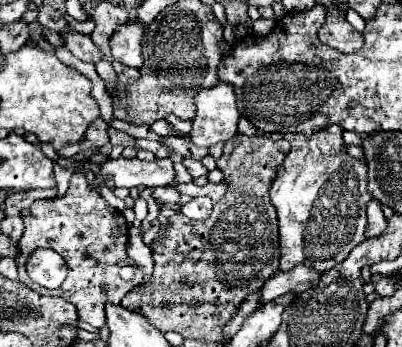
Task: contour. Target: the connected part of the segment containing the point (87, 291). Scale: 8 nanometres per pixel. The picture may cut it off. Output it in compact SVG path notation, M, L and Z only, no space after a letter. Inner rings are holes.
M72 176L70 182L70 190L64 198L36 200L30 208L21 212L25 228L22 240L18 244L18 276L20 282L39 294L59 296L72 302L78 308L78 316L86 324L102 328L106 320L104 306L108 302L120 302L140 280L136 278L132 282L124 282L118 276L120 266L132 264L132 260L126 254L128 234L122 234L122 230L126 230L124 216L112 206L108 206L96 192L92 192L88 188L86 178ZM36 248L52 248L66 260L68 276L60 288L48 290L34 283L27 275L25 265L28 254L32 254Z

